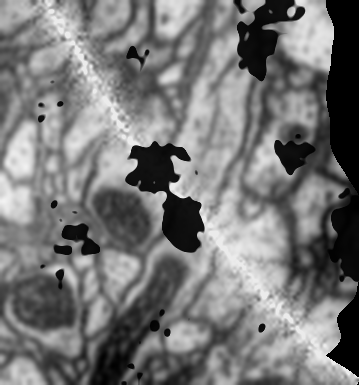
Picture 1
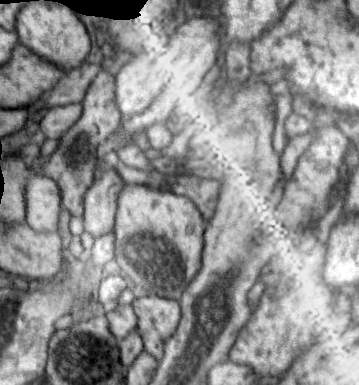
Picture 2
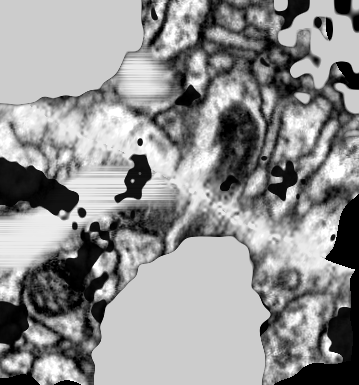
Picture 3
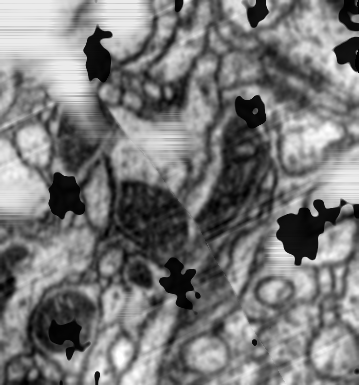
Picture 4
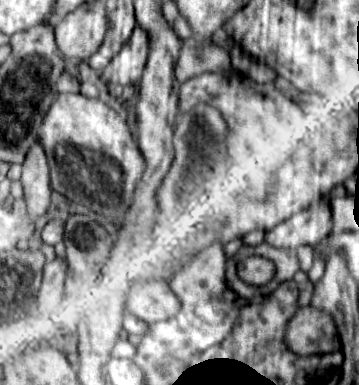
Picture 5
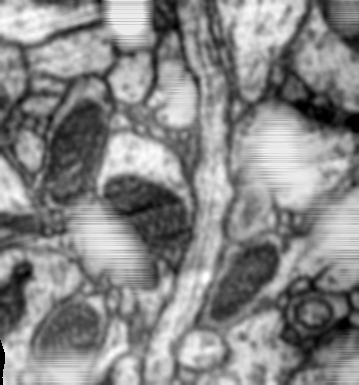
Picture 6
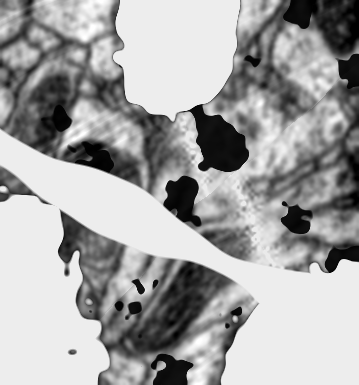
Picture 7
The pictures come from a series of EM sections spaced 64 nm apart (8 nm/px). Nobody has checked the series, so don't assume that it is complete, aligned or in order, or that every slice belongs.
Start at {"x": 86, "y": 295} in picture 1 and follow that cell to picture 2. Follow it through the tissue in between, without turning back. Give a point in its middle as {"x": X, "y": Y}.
{"x": 130, "y": 347}

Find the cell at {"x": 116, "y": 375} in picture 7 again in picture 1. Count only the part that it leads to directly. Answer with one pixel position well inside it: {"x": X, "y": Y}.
{"x": 185, "y": 336}

